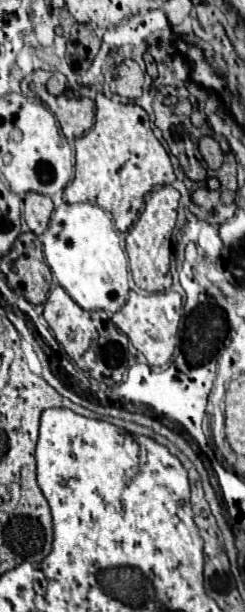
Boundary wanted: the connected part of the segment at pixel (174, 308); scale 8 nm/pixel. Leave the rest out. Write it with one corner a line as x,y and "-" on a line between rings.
129,292
129,298
121,310
113,314
115,326
129,336
131,344
145,354
149,366
163,366
171,360
181,320
181,296
177,292

